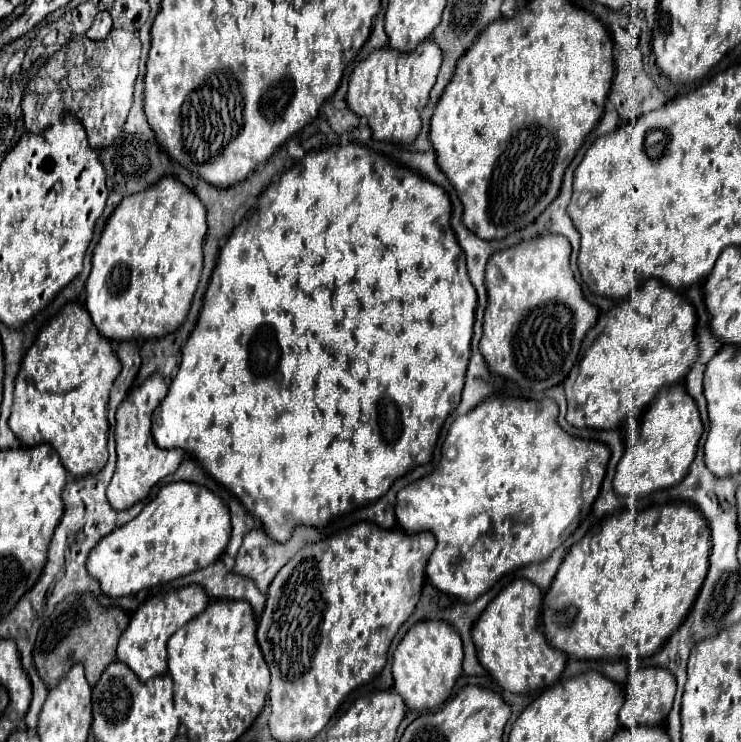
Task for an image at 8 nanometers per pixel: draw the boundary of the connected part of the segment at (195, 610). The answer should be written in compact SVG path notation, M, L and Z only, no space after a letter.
M189 585L181 589L173 589L161 595L151 597L147 603L143 603L129 621L129 627L123 631L117 647L117 659L121 663L127 663L127 667L137 675L137 679L147 681L151 677L167 673L167 641L169 637L181 629L189 619L199 615L209 603L209 597L201 587Z

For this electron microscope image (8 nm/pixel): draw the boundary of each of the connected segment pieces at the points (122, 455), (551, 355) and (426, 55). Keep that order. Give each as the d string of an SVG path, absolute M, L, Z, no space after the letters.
M151 375L143 385L135 387L127 399L117 409L117 425L115 425L115 441L117 441L117 469L107 487L107 499L115 511L123 511L133 507L135 503L143 501L149 495L149 489L161 481L163 477L171 475L181 459L181 449L161 449L155 445L151 435L151 413L167 395L167 385L161 375Z
M541 235L531 241L521 241L509 249L495 253L487 263L485 285L487 285L487 309L483 321L483 337L479 351L493 375L511 379L523 389L545 391L563 383L575 365L581 341L585 333L597 323L599 309L591 305L583 293L581 285L571 273L571 243L563 235Z
M427 39L411 53L399 53L395 49L377 49L363 59L349 77L347 105L359 115L367 117L371 137L375 141L389 143L413 143L421 131L419 113L427 105L429 91L437 79L441 67L441 49L435 41Z

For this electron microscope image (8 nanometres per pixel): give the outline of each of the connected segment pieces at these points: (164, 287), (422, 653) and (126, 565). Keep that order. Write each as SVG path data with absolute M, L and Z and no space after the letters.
M173 177L117 205L93 249L93 269L85 285L85 307L105 339L149 339L179 329L201 279L205 231L203 203Z
M419 621L401 639L393 653L393 689L403 697L409 711L435 709L445 703L461 675L463 645L457 631L445 621Z
M173 481L159 489L157 497L143 507L137 519L125 527L117 527L117 531L111 531L93 547L87 557L87 573L99 583L105 597L129 597L145 587L157 587L211 565L225 553L229 531L229 509L215 493L197 483Z

